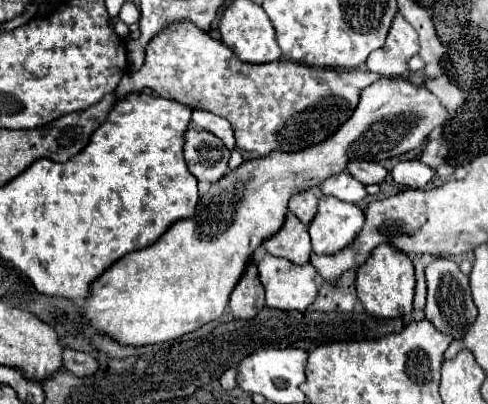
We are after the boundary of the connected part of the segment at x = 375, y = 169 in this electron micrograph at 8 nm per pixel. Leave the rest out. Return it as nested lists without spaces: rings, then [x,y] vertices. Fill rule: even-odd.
[[[354,160],[354,162],[350,162],[350,164],[346,166],[346,172],[348,172],[354,180],[362,182],[365,186],[380,184],[380,182],[384,180],[384,176],[386,176],[384,166],[380,166],[380,164],[376,164],[376,162],[366,162],[366,160]]]

